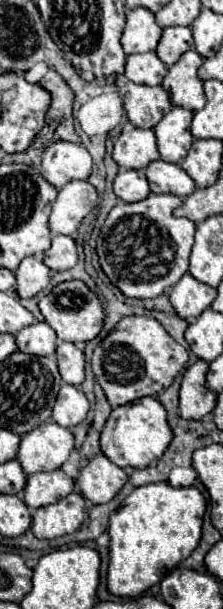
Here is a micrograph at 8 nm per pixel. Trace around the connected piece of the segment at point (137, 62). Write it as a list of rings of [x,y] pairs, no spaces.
[[[156,51],[128,55],[128,59],[126,59],[126,71],[124,71],[124,75],[132,83],[160,85],[166,73],[168,73],[168,67],[160,61],[160,57],[156,55]]]

